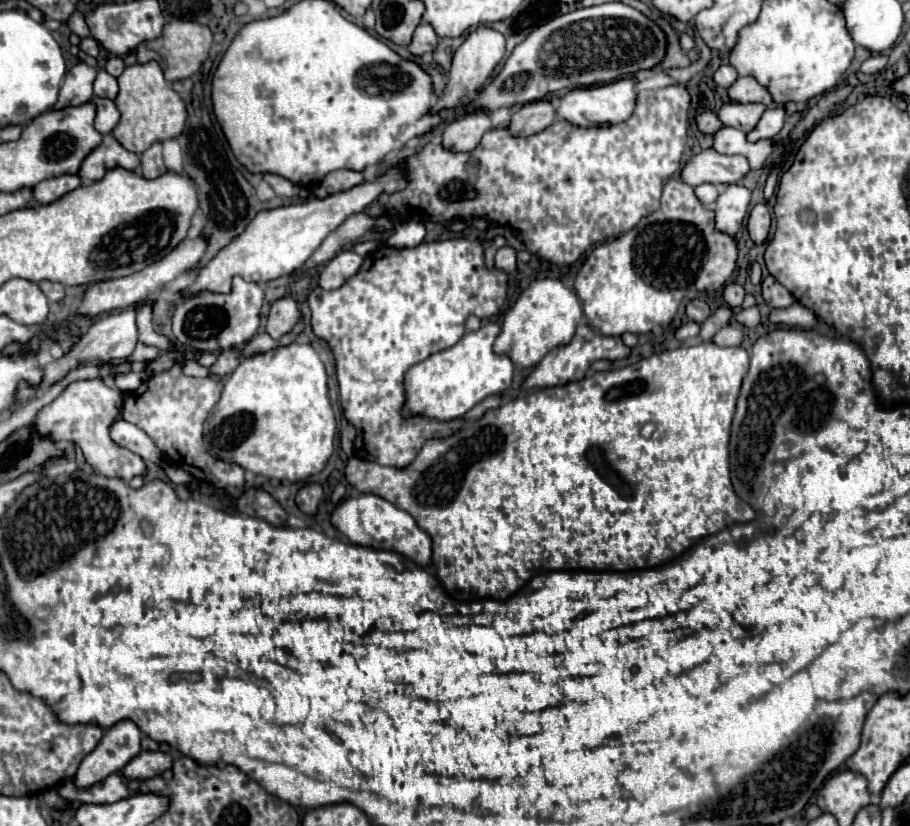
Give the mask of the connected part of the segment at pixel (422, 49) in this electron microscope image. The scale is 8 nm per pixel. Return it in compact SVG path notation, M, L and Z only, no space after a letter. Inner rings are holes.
M422 22L422 24L416 28L414 38L412 38L408 50L410 50L414 56L422 56L422 54L426 54L426 52L434 52L436 46L438 46L438 36L436 36L436 32L432 30L430 24Z

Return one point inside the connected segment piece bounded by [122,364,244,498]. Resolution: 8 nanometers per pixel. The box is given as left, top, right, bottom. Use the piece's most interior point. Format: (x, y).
(173, 408)

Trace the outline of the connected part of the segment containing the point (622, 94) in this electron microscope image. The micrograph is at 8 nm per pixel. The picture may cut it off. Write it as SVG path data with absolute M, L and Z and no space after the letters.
M618 80L604 86L594 88L576 88L570 90L558 104L556 116L564 118L568 124L584 126L584 128L596 128L596 126L610 126L620 124L626 120L634 110L634 82L632 80Z

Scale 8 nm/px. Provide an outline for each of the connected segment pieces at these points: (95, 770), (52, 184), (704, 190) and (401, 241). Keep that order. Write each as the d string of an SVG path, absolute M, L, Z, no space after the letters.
M130 720L108 728L94 752L90 752L78 766L74 784L78 788L90 788L98 780L122 770L140 752L140 738L142 734L138 726Z
M78 176L48 178L48 180L42 180L40 184L34 186L34 200L38 204L50 204L50 202L62 198L64 194L68 194L80 186L82 186L82 182Z
M702 184L698 186L696 190L696 196L702 200L702 204L708 204L708 202L714 202L718 198L718 188L714 184Z
M398 222L394 234L384 242L390 248L416 248L424 242L426 228L422 222Z

